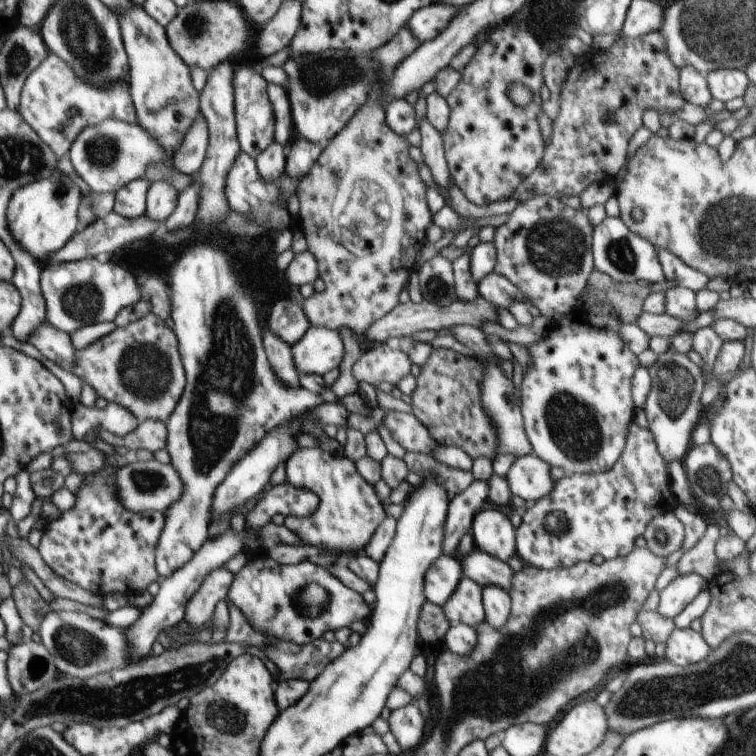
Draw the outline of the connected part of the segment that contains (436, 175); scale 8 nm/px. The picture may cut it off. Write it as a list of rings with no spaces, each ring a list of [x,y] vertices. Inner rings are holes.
[[[426,116],[422,122],[417,122],[417,127],[421,134],[420,150],[424,154],[424,163],[430,168],[434,182],[446,191],[451,175],[445,158],[442,136],[428,123]]]

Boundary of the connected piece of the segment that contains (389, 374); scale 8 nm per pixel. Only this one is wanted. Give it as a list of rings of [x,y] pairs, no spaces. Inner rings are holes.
[[[379,343],[368,352],[362,352],[361,357],[352,366],[352,375],[359,382],[367,382],[376,386],[386,384],[396,385],[410,373],[411,362],[402,350],[392,350],[386,343]]]

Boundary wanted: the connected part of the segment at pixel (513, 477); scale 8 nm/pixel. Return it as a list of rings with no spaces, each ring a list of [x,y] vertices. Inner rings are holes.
[[[533,453],[521,455],[514,460],[514,464],[506,474],[506,482],[512,496],[518,496],[532,503],[550,494],[554,488],[550,466]]]

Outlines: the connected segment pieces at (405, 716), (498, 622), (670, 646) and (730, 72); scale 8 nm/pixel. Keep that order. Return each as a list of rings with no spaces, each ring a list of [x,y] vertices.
[[[414,700],[404,708],[392,710],[388,723],[402,751],[414,750],[423,743],[425,718]]]
[[[484,586],[482,588],[482,604],[485,610],[485,622],[488,622],[492,628],[500,630],[511,614],[509,594],[500,586]]]
[[[690,627],[676,628],[666,645],[666,659],[680,667],[697,664],[705,660],[711,652],[702,634]]]
[[[738,69],[712,70],[705,77],[711,96],[723,103],[743,98],[749,83],[748,76]]]

